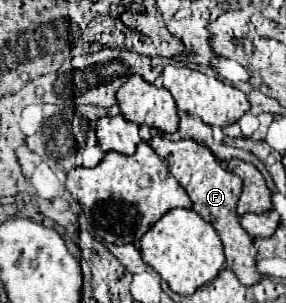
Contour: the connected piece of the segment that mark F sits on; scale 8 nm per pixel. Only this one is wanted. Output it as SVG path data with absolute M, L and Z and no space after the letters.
M154 135L148 145L156 151L156 155L166 163L170 173L176 177L176 181L186 189L194 203L194 211L202 215L208 223L214 225L216 233L222 239L224 245L224 255L226 255L226 267L232 269L238 277L240 283L252 285L262 279L260 271L256 269L256 259L258 251L254 247L254 239L242 229L236 213L236 203L242 193L242 183L238 175L232 175L214 155L204 147L202 143L196 143L194 139L180 139L180 141L170 141L162 135Z

